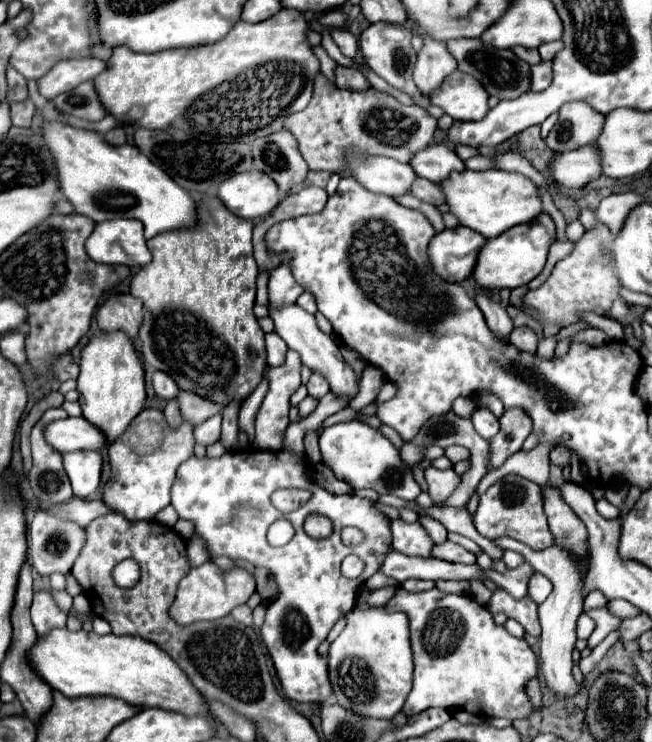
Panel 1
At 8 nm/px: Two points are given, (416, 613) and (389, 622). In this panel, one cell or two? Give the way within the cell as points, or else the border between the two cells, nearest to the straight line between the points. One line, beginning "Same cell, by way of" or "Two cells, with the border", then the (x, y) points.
Two cells, with the border (384, 607), (389, 613), (405, 613), (409, 620), (409, 639), (414, 661), (414, 673), (412, 691), (405, 700)

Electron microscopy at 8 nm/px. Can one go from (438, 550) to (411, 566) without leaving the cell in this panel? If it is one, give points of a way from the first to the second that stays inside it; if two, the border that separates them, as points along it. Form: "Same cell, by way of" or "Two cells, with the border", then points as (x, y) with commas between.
Two cells, with the border (431, 556), (435, 557), (435, 559), (450, 561), (451, 563), (476, 563)

